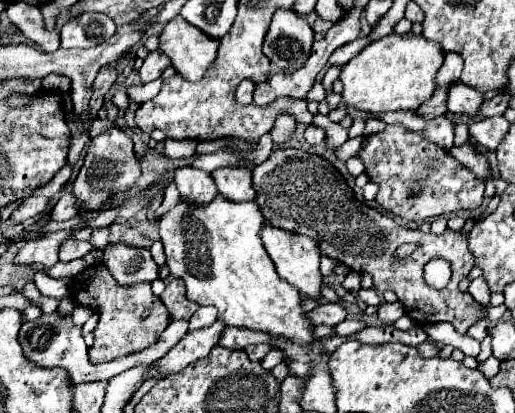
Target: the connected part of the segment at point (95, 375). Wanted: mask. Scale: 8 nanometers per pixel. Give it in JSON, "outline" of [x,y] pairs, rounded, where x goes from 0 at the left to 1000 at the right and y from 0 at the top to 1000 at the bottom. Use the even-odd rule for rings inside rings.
{"outline":[[[82,758],[78,772],[70,772],[66,782],[47,782],[39,797],[39,835],[47,845],[47,860],[66,874],[78,889],[124,889],[128,898],[136,898],[140,923],[144,927],[175,927],[175,923],[210,923],[214,913],[241,903],[264,884],[287,884],[307,874],[311,864],[318,864],[318,855],[326,855],[334,845],[334,835],[342,835],[353,811],[365,801],[365,777],[330,777],[330,787],[322,792],[322,801],[307,816],[307,826],[272,850],[272,855],[252,855],[245,864],[233,864],[225,874],[210,874],[210,879],[194,879],[194,884],[179,884],[167,864],[163,864],[163,816],[159,816],[159,792],[140,782],[140,768],[124,768],[117,758]]]}

